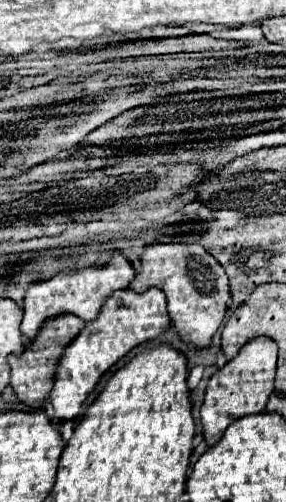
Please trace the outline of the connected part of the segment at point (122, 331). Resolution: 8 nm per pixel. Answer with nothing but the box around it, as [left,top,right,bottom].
[51,288,171,422]

